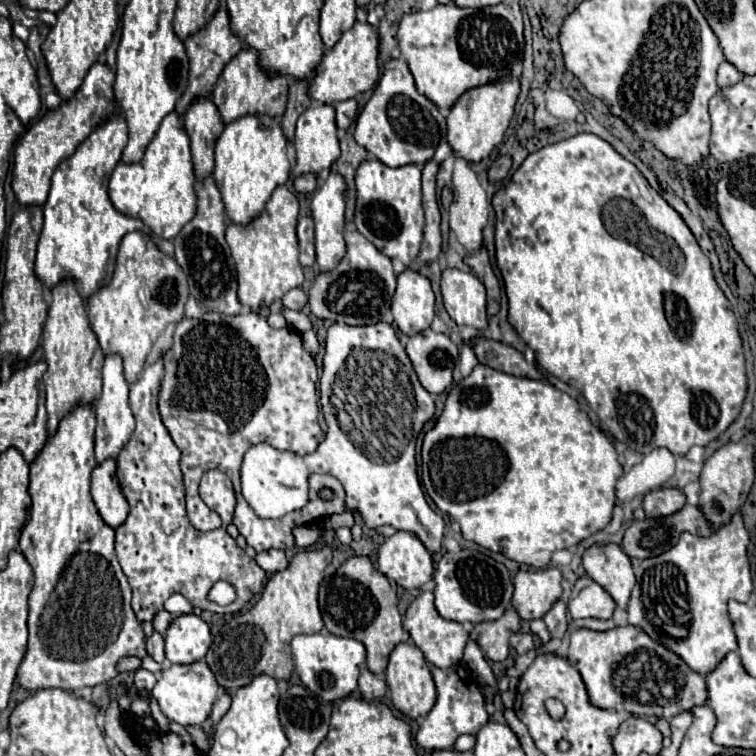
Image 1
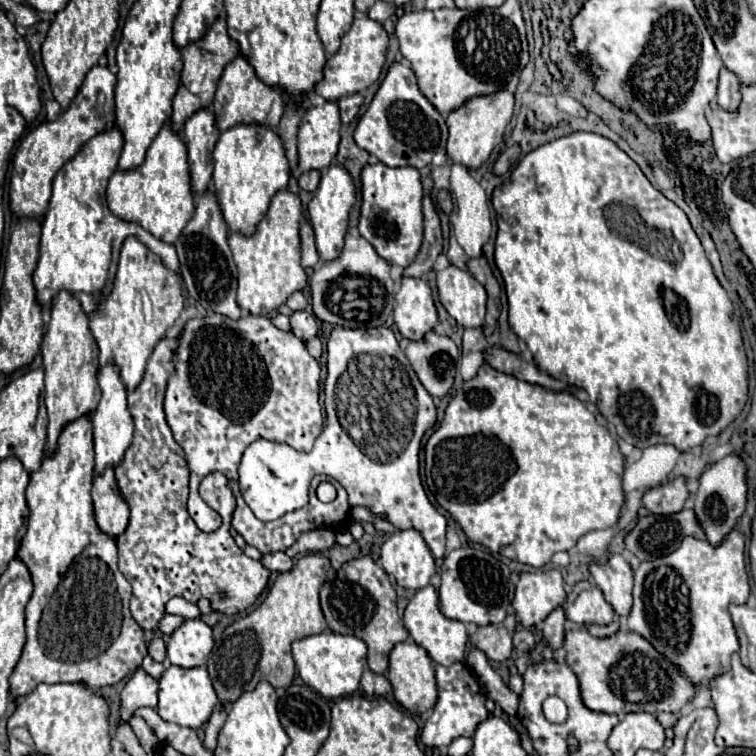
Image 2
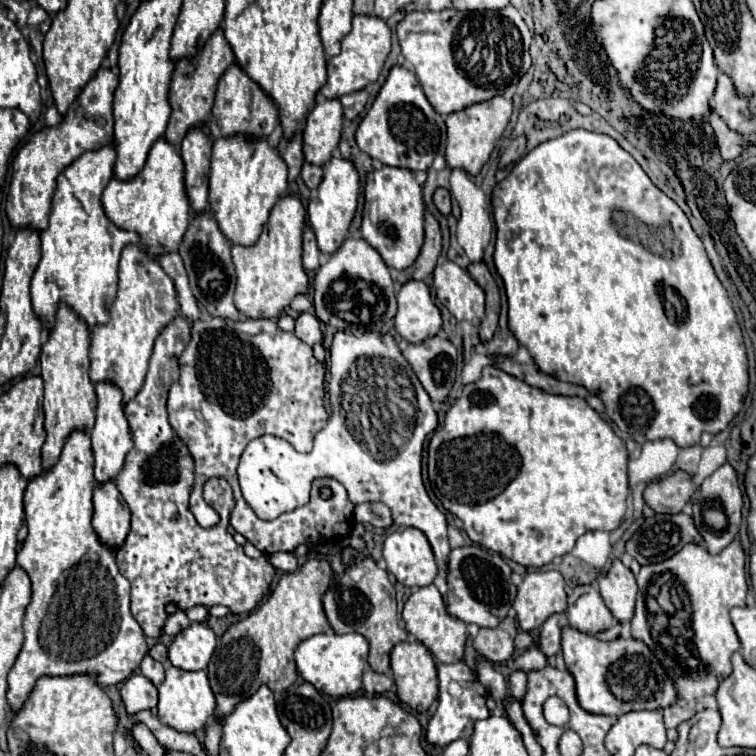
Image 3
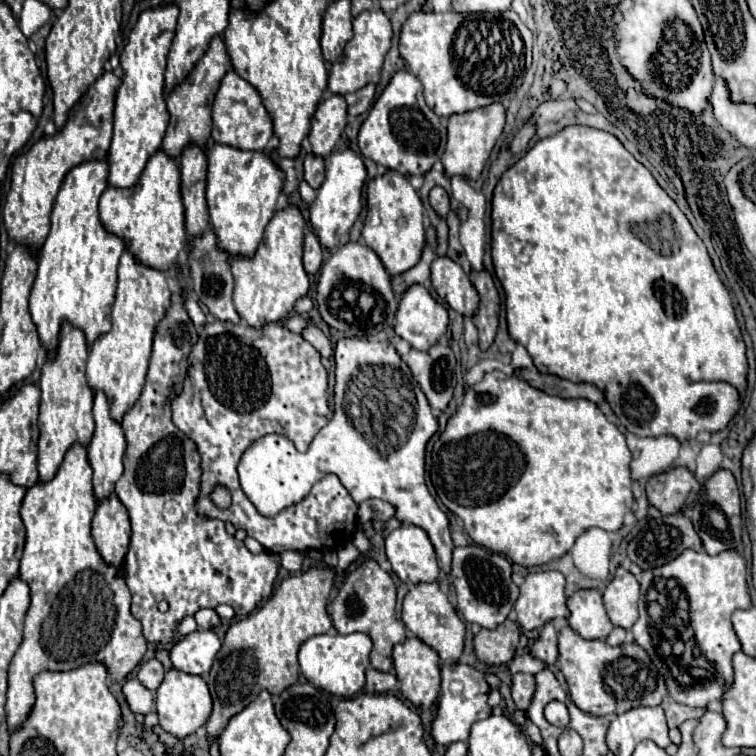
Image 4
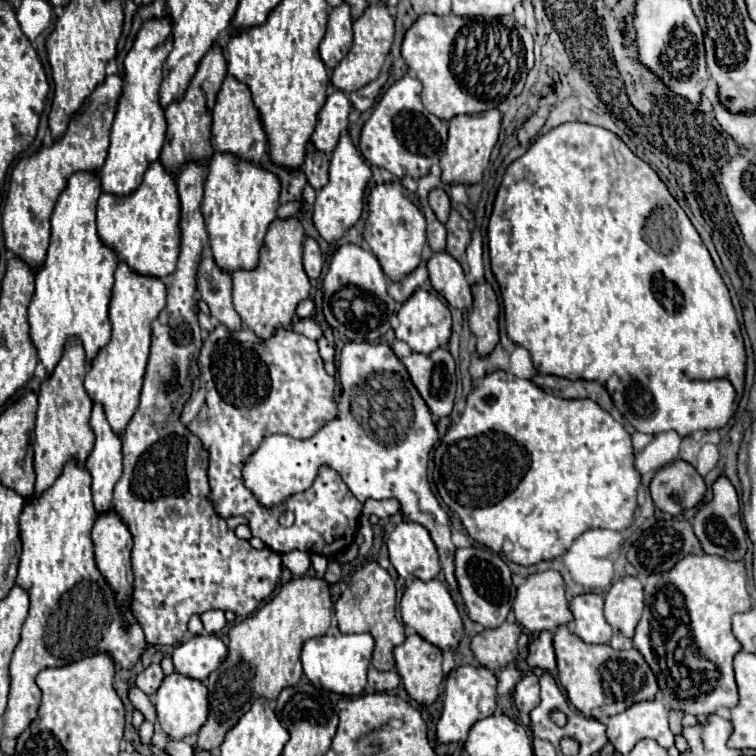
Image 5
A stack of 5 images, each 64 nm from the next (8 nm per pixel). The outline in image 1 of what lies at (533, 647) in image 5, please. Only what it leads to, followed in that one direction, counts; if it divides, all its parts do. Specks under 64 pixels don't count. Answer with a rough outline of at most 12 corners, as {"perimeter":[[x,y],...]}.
{"perimeter":[[556,600],[544,622],[554,638],[568,630],[568,606]]}

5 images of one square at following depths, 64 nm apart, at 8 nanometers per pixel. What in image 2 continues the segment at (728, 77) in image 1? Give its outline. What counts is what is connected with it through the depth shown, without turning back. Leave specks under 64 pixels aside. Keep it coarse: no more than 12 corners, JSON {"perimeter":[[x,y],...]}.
{"perimeter":[[722,66],[718,104],[732,110],[740,104],[738,76]]}

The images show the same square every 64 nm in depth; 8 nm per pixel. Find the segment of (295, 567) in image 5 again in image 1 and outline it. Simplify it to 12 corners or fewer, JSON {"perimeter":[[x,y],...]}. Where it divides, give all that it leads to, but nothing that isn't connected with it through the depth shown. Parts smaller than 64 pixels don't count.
{"perimeter":[[284,550],[256,554],[256,564],[274,574],[288,566]]}

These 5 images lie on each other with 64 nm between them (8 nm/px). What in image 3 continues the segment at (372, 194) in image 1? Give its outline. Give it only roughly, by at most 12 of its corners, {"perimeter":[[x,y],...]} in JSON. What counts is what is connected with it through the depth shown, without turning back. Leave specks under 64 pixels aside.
{"perimeter":[[412,170],[366,174],[360,234],[390,268],[424,242]]}

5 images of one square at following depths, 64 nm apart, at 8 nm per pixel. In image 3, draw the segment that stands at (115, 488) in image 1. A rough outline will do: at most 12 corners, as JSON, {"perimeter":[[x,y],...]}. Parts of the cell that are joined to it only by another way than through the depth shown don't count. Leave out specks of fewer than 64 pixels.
{"perimeter":[[114,480],[94,486],[92,526],[118,548],[130,510]]}

